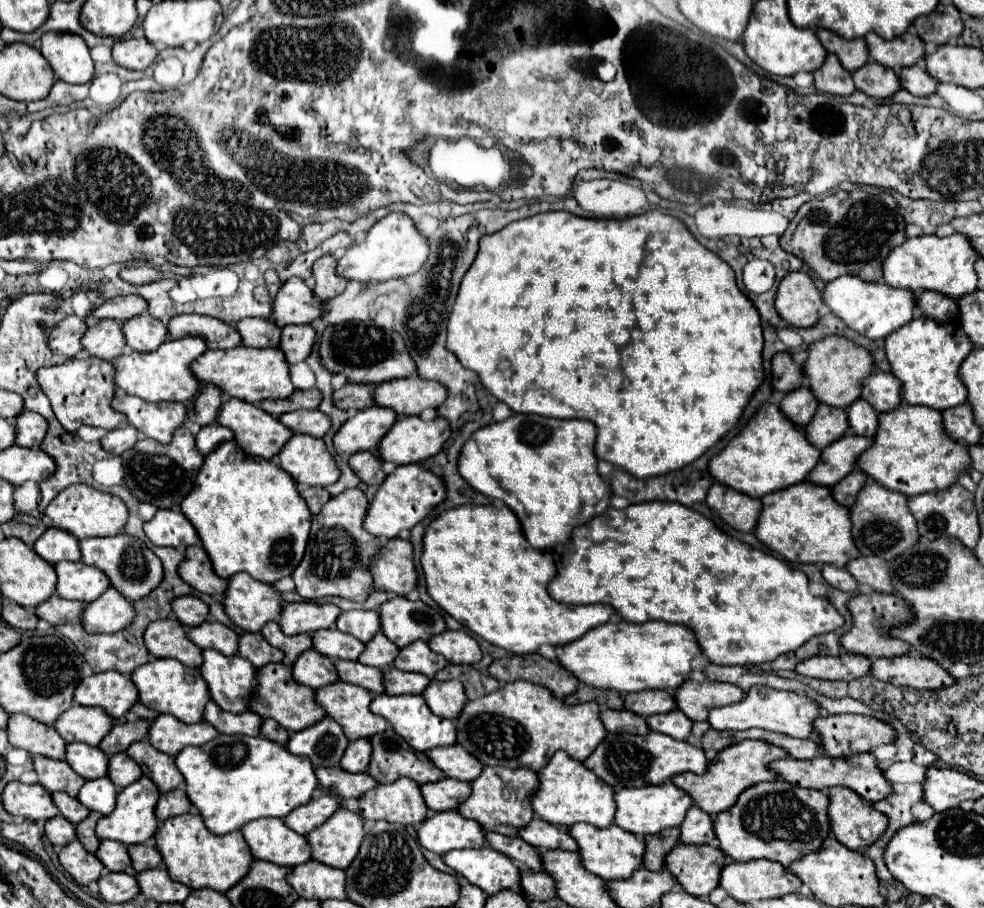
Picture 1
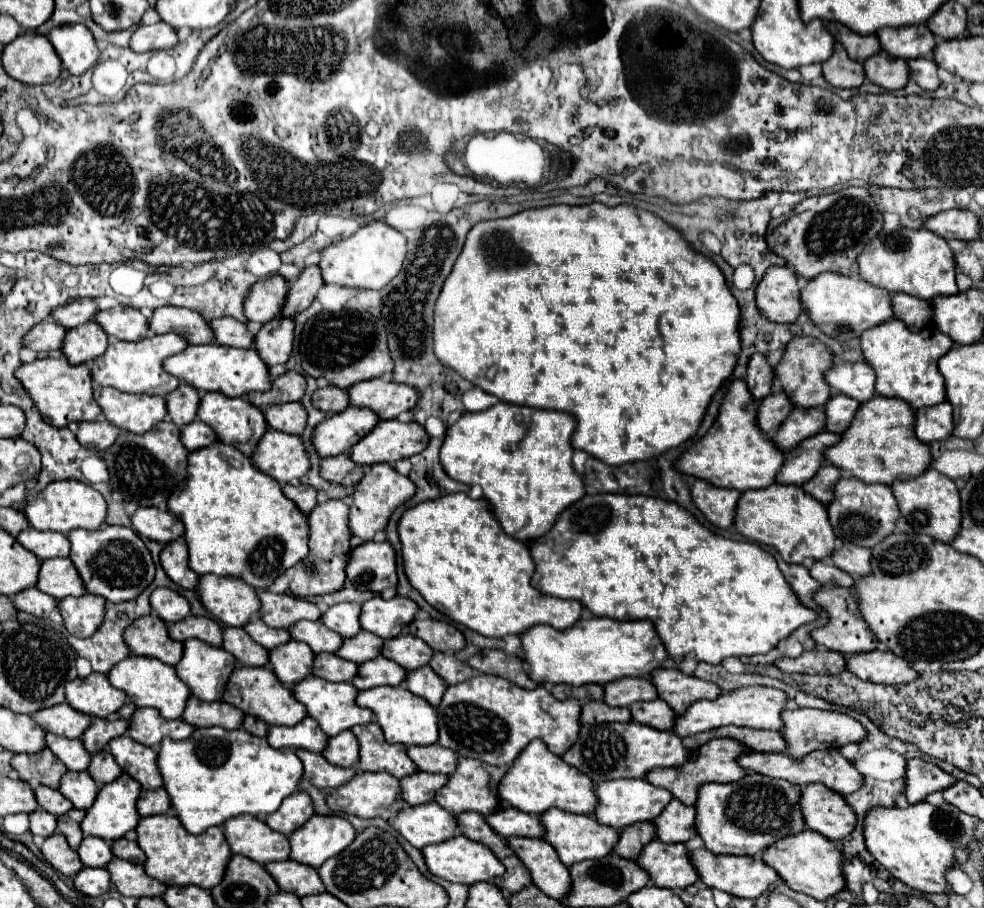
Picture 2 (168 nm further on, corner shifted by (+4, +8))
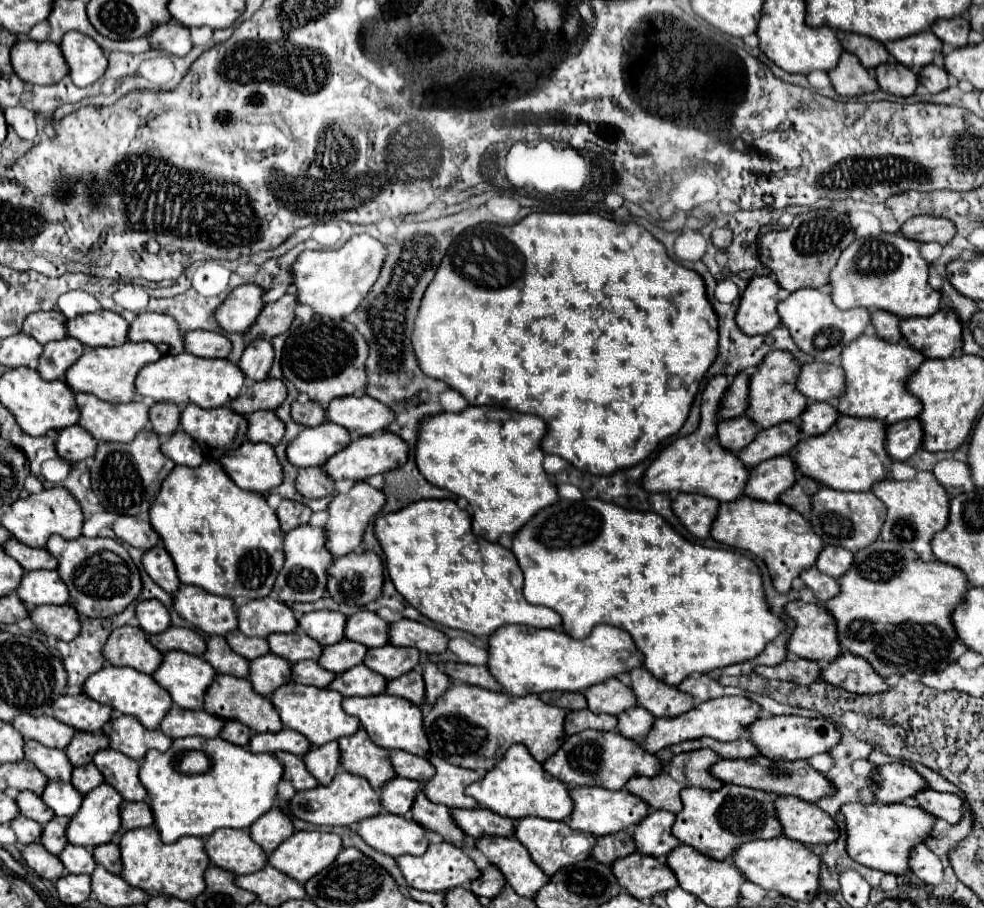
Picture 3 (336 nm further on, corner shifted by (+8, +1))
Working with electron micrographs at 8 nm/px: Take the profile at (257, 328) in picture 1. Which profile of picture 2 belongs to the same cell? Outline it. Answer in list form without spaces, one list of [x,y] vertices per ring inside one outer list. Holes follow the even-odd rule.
[[[219,318],[217,332],[213,336],[215,342],[221,346],[235,346],[235,348],[253,346],[253,334],[247,330],[247,324],[237,322],[235,318]]]

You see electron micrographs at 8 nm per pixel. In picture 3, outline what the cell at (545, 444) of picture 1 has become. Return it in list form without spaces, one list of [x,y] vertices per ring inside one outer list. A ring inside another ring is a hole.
[[[471,405],[461,413],[439,413],[421,423],[417,439],[417,467],[431,485],[465,497],[473,507],[473,533],[485,541],[497,543],[501,535],[515,535],[529,519],[533,519],[533,515],[537,515],[537,511],[559,499],[551,477],[543,469],[545,451],[541,449],[541,441],[545,435],[547,425],[537,415]]]

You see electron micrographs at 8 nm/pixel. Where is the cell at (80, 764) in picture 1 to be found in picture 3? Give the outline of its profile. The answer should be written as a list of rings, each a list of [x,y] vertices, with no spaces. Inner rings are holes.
[[[25,741],[25,757],[53,781],[71,781],[73,765],[63,749],[49,749],[37,741]]]

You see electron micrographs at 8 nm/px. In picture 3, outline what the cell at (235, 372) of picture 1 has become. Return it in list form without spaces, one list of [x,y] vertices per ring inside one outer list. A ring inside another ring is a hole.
[[[179,353],[165,355],[159,361],[145,365],[137,375],[137,395],[153,397],[155,401],[171,401],[179,407],[195,403],[209,409],[229,405],[229,401],[233,401],[241,393],[243,383],[245,373],[229,359],[203,359],[191,353]]]

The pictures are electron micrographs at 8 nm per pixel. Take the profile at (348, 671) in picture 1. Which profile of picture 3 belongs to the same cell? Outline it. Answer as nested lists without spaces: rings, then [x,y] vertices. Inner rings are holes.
[[[301,661],[293,665],[293,681],[313,687],[327,687],[335,679],[335,673],[329,673],[327,669],[321,669],[317,661]]]

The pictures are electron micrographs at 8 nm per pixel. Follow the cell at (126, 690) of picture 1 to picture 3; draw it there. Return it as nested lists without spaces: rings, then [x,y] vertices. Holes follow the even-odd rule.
[[[85,693],[61,695],[53,703],[53,715],[65,725],[75,727],[77,731],[99,731],[107,721],[111,721],[113,709],[109,705],[97,703]]]

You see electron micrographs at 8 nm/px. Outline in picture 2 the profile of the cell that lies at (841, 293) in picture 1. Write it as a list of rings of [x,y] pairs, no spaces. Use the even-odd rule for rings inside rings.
[[[833,272],[819,274],[807,282],[807,286],[799,294],[799,300],[801,300],[803,310],[809,314],[811,322],[823,334],[827,334],[839,342],[853,340],[853,338],[861,336],[861,332],[893,318],[889,292],[885,292],[877,286],[871,286],[857,276],[851,278],[851,276],[841,276],[841,274],[833,274]]]

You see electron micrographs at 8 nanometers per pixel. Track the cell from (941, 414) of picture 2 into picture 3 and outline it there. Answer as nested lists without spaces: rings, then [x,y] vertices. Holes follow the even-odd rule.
[[[905,419],[889,425],[887,451],[895,461],[907,461],[923,445],[923,423],[919,419]]]

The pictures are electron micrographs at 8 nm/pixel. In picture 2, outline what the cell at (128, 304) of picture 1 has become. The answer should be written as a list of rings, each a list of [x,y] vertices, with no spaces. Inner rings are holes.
[[[89,298],[71,300],[65,306],[55,308],[55,312],[51,312],[51,320],[55,324],[61,324],[65,330],[69,330],[69,328],[89,322],[95,316],[95,312],[97,312],[97,308],[95,308],[93,300],[89,300]]]

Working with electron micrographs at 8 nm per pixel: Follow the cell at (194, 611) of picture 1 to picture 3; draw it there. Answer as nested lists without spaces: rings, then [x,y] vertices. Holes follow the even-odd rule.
[[[149,599],[149,601],[141,601],[137,605],[137,613],[135,617],[139,619],[139,627],[149,633],[161,633],[171,625],[171,615],[165,609],[165,605],[159,599]]]

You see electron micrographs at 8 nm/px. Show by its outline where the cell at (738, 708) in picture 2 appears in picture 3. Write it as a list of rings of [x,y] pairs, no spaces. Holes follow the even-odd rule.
[[[721,697],[721,699],[711,699],[705,703],[699,703],[695,709],[673,717],[673,719],[655,719],[653,729],[647,733],[645,739],[641,739],[641,747],[645,747],[651,753],[657,753],[665,747],[677,745],[681,741],[689,739],[699,739],[699,737],[713,737],[717,741],[737,741],[741,735],[747,733],[749,725],[759,719],[761,705],[747,699],[747,697]]]

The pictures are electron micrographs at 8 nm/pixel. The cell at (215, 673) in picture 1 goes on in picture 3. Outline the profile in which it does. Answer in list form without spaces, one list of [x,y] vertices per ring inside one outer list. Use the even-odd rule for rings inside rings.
[[[169,651],[153,679],[165,687],[175,705],[183,709],[201,709],[205,693],[211,687],[217,671],[203,657],[185,655],[183,651]]]

